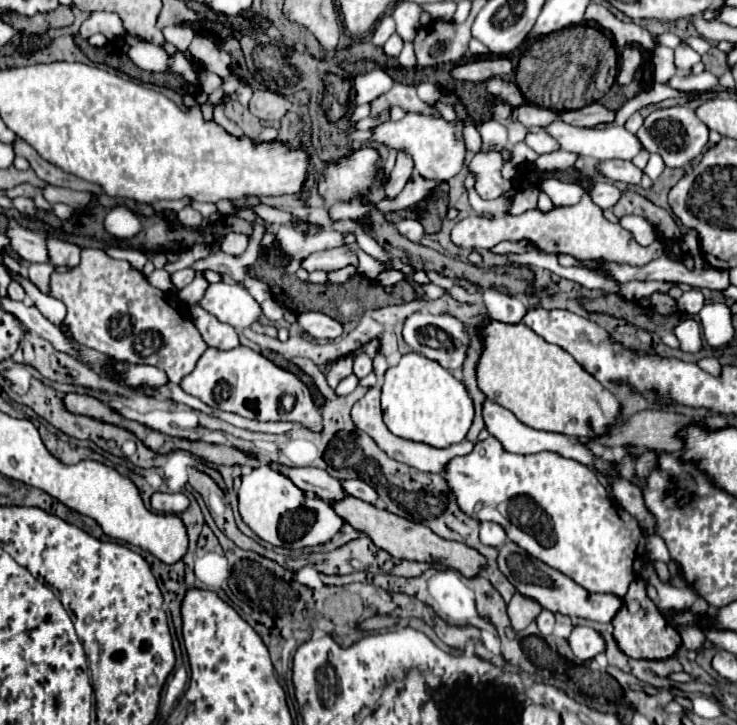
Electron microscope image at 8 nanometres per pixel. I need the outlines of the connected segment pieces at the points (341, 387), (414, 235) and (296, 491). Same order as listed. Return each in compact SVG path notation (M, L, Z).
M352 373L347 378L343 379L335 389L335 392L339 396L349 394L355 390L359 383L358 378Z
M401 220L396 224L399 234L407 236L410 241L417 242L423 236L423 228L419 224L419 220Z
M259 466L243 476L243 484L239 488L239 514L261 540L287 550L321 546L329 542L345 524L331 504L319 496L309 496L273 466Z

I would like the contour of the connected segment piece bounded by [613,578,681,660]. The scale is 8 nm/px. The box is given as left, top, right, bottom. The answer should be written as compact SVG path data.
M637 578L631 582L629 586L629 592L625 596L625 600L639 600L641 608L631 614L625 606L617 612L617 616L613 618L613 636L619 644L619 648L629 656L629 658L639 658L639 660L667 660L671 656L675 656L675 652L679 650L681 646L681 640L679 640L679 632L663 618L663 614L657 610L657 606L647 598L647 580L643 578Z

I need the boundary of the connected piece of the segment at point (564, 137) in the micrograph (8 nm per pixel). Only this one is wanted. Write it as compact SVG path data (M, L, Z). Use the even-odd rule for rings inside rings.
M553 122L547 132L561 144L563 150L593 160L633 160L643 150L639 138L625 126L607 126L603 130L597 130Z

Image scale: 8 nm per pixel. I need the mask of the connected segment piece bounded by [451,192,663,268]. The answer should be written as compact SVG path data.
M587 192L581 196L579 204L553 208L549 212L541 212L539 208L535 208L519 216L505 212L493 218L487 218L487 216L463 218L461 222L455 224L451 232L451 240L459 248L491 248L503 240L509 240L509 242L527 240L531 246L535 246L539 252L545 252L545 254L573 254L579 260L603 258L615 264L631 264L637 268L641 268L643 264L663 254L663 246L659 242L653 242L651 246L643 248L633 240L633 236L625 228L609 222L603 216L603 210L591 200Z

